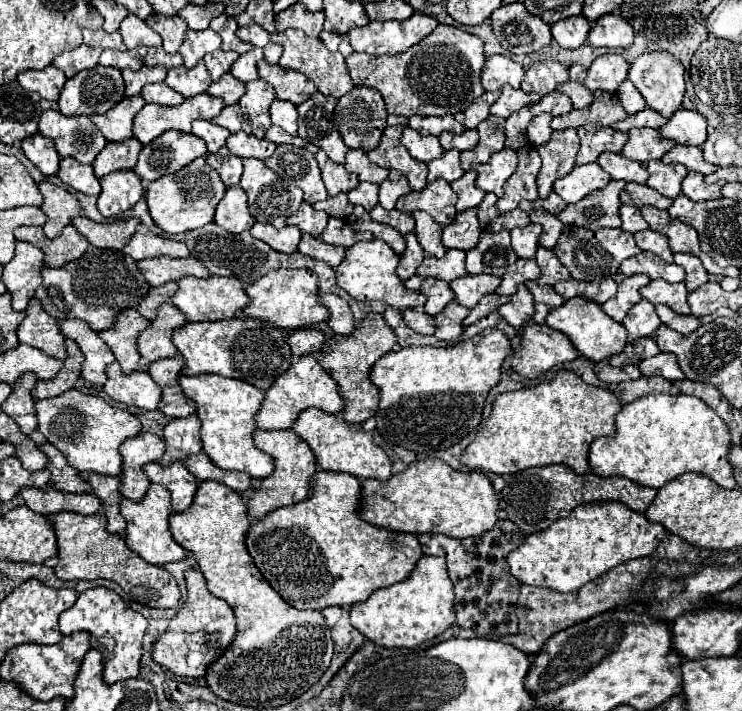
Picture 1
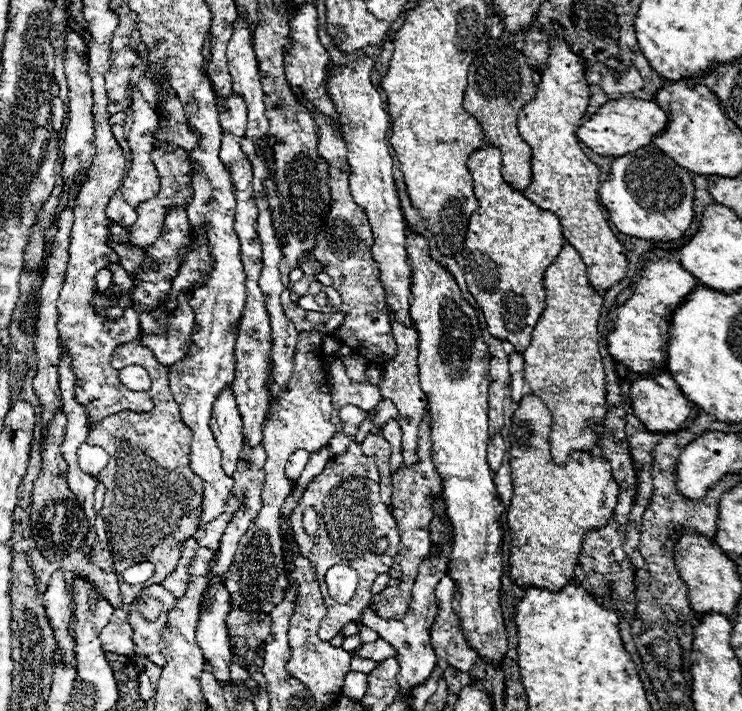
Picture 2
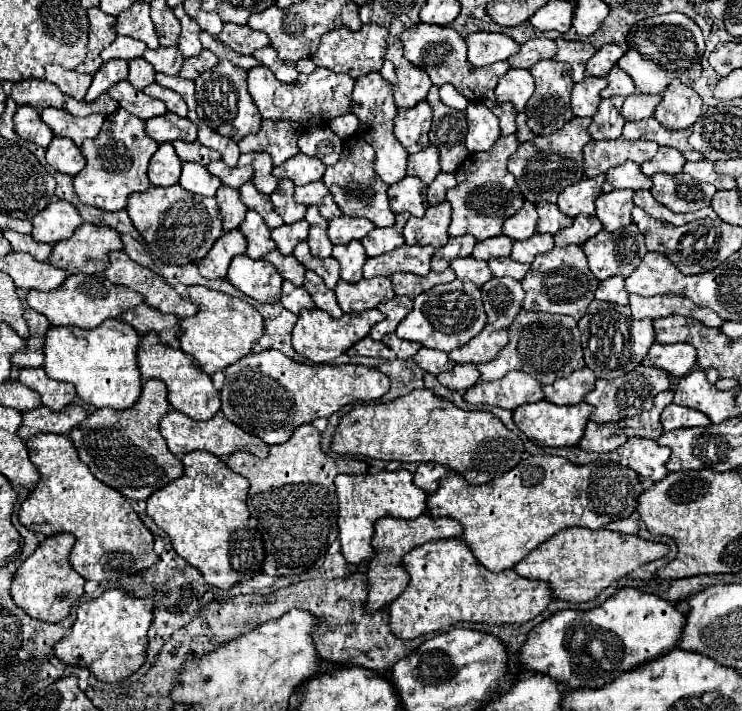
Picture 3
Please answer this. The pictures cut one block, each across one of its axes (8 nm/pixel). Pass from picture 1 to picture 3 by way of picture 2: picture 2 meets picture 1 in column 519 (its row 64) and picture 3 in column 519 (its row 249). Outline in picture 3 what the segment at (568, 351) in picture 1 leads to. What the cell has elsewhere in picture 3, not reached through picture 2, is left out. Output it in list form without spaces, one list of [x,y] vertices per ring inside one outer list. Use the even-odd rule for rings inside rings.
[[[508,372],[504,380],[478,382],[466,390],[464,398],[470,404],[490,404],[514,410],[526,402],[544,400],[542,384],[524,372]]]

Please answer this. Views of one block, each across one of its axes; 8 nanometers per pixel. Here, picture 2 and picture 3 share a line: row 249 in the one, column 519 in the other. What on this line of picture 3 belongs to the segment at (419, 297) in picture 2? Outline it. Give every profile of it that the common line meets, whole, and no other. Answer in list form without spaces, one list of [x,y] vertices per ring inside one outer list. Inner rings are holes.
[[[542,400],[542,402],[518,406],[514,410],[514,422],[526,434],[526,438],[536,440],[538,444],[544,444],[544,446],[574,446],[574,444],[580,442],[592,410],[594,408],[586,402],[580,402],[576,406],[558,406],[554,402]]]

